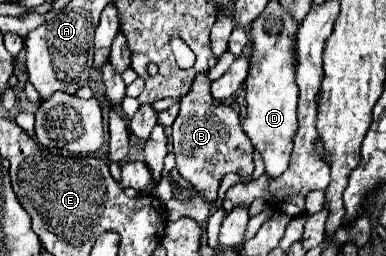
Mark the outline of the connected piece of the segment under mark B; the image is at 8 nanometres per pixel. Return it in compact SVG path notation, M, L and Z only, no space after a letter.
M207 73L197 75L191 91L183 95L179 103L179 115L173 123L171 143L177 157L179 175L187 179L209 203L217 201L219 185L227 173L237 173L243 179L253 173L254 149L247 135L243 133L239 113L230 106L215 108Z

